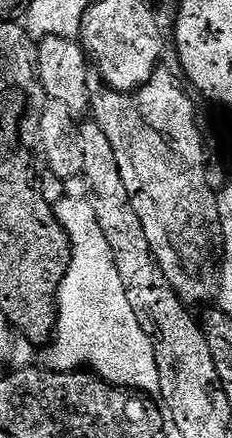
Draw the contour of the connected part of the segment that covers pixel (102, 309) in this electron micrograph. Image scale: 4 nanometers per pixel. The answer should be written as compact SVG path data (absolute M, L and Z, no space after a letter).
M65 195L58 203L54 202L52 208L53 216L69 236L69 267L57 290L57 321L51 336L53 347L45 351L45 359L49 362L46 364L54 371L72 371L87 364L88 370L114 387L132 389L149 397L160 396L159 369L155 365L152 340L139 325L131 303L127 301L123 281L119 281L119 269L115 269L111 257L111 245L107 245L107 237L103 237L103 229L99 229L99 221L95 221L95 211L91 209L88 198Z

